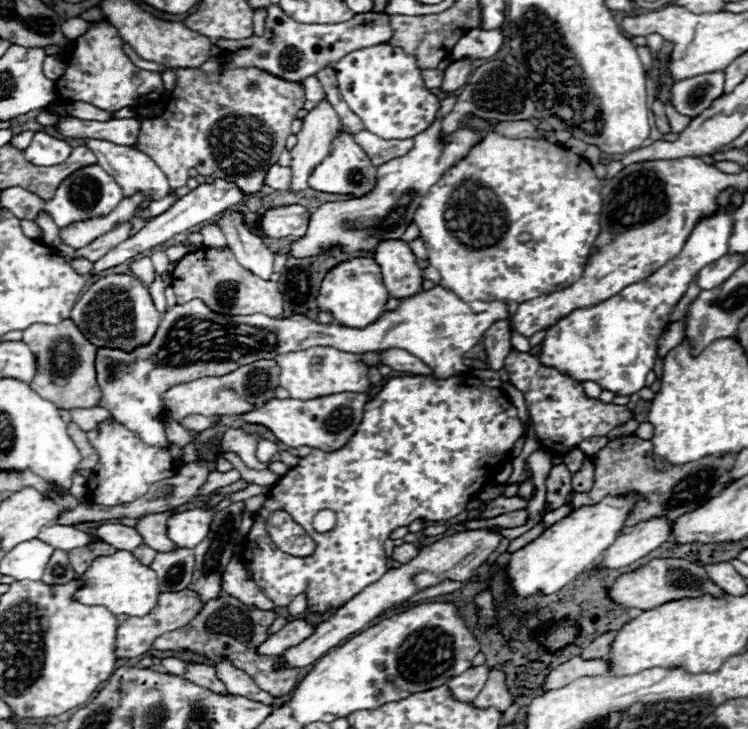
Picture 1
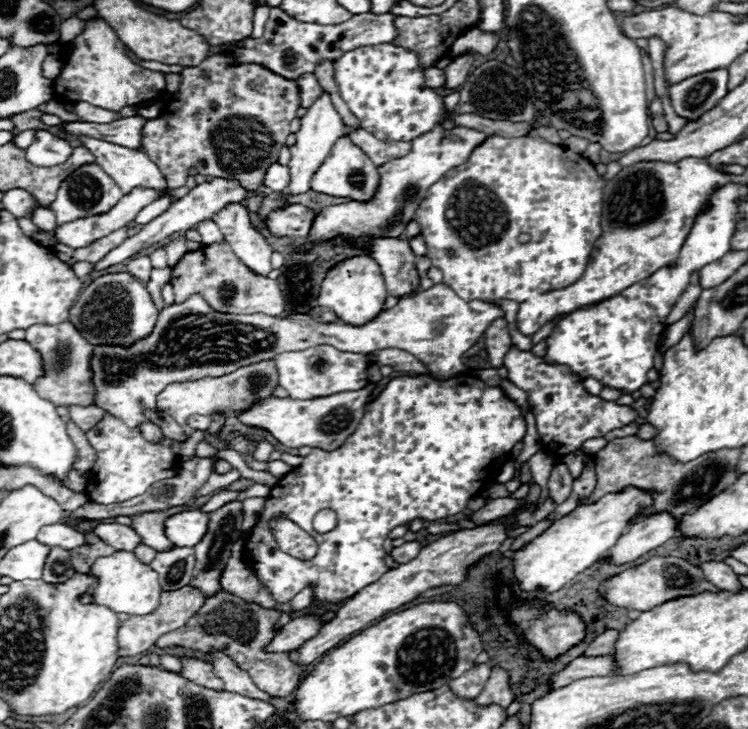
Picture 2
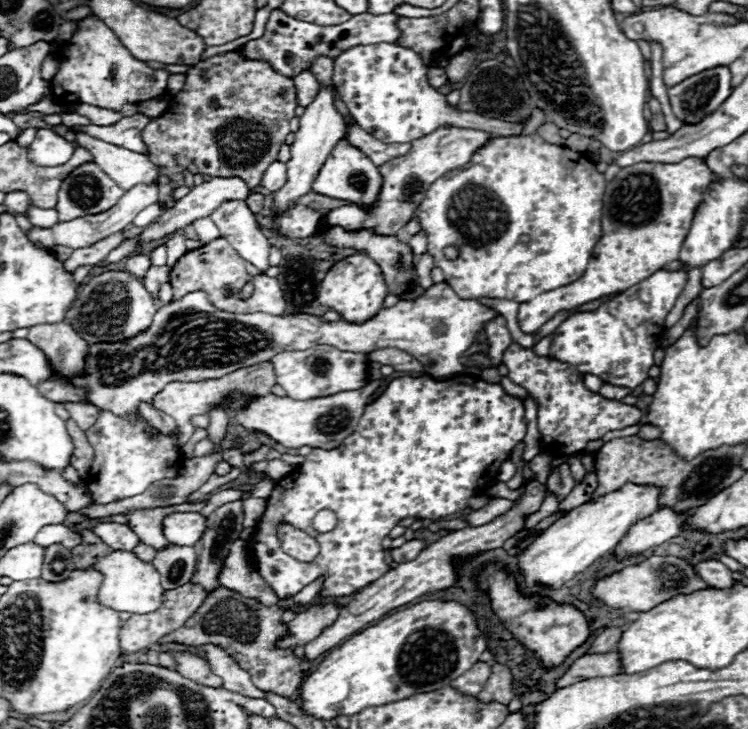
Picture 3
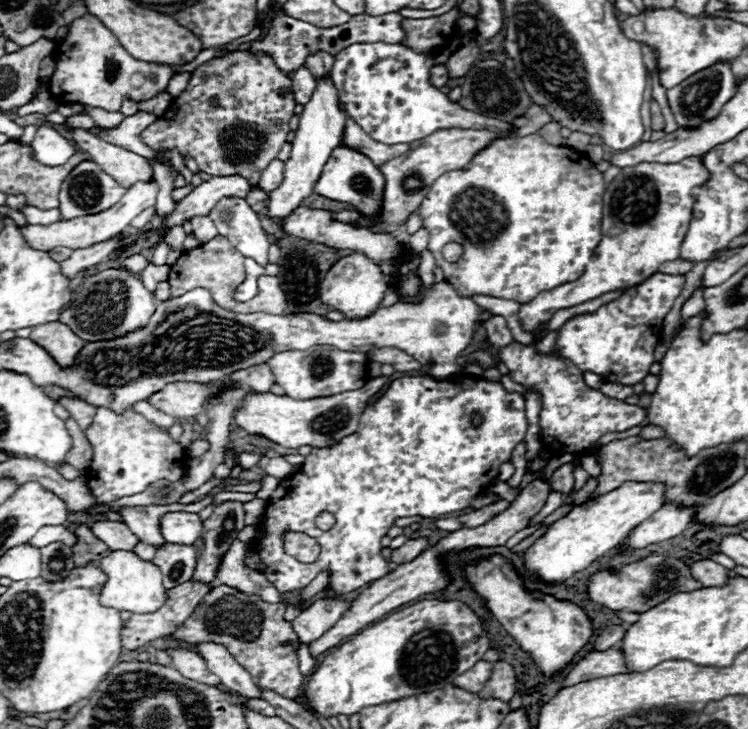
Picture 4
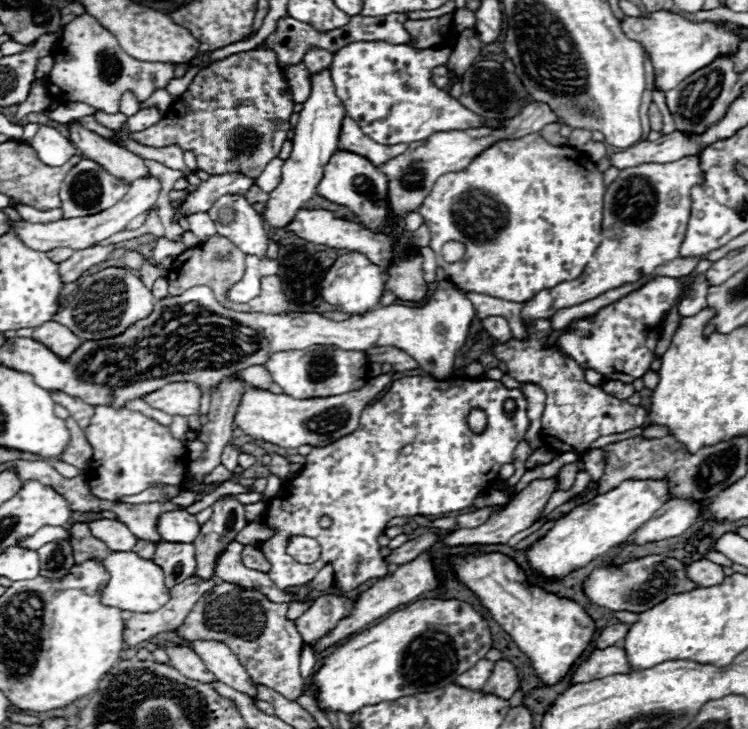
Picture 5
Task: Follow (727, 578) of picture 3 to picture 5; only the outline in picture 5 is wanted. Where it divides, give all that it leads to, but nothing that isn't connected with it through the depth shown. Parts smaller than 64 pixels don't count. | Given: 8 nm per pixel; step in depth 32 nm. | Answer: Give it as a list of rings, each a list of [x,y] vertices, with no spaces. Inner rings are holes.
[[[698,560],[688,566],[688,576],[700,584],[700,586],[716,586],[722,584],[726,574],[720,564],[714,564],[710,560]]]

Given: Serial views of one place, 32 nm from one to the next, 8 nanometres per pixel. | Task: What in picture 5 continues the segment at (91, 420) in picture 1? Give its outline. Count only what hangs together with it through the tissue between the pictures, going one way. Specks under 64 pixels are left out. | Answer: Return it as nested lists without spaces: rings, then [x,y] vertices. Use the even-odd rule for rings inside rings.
[[[60,392],[60,394],[52,394],[52,398],[54,398],[56,404],[62,404],[62,406],[70,412],[70,416],[78,422],[78,426],[80,426],[82,430],[90,424],[92,416],[94,416],[94,406],[82,402],[80,398],[74,398],[74,396],[68,396],[68,394],[62,394],[62,392]]]

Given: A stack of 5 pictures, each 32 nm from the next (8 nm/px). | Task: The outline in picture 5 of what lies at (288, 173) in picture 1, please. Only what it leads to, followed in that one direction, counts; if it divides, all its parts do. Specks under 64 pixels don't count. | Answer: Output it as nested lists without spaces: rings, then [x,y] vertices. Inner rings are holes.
[[[274,158],[274,160],[264,168],[264,172],[260,174],[256,186],[258,186],[260,190],[264,190],[264,192],[272,192],[272,190],[280,184],[280,180],[282,180],[282,164],[284,164],[284,160]]]

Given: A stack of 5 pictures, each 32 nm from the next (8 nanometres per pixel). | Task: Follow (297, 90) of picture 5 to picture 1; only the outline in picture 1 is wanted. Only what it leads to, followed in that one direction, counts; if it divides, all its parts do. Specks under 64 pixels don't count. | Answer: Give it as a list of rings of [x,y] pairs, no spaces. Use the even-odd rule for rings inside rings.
[[[316,76],[306,78],[302,84],[306,88],[306,104],[304,104],[304,108],[312,110],[314,106],[318,106],[326,98],[326,92],[322,90],[322,86],[320,86],[320,82],[318,82]]]

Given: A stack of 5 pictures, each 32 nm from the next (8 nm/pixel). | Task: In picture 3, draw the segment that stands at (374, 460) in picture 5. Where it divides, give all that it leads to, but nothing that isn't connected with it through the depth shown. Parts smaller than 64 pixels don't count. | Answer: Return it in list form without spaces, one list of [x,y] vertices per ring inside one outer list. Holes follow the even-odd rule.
[[[464,374],[448,380],[436,380],[432,376],[396,378],[372,404],[366,406],[354,434],[350,434],[336,450],[312,450],[296,470],[278,480],[270,498],[266,500],[266,510],[260,516],[254,534],[246,542],[246,552],[248,556],[256,558],[256,572],[268,586],[272,586],[280,600],[298,594],[304,586],[312,584],[320,576],[324,578],[318,592],[322,600],[350,596],[390,570],[390,566],[384,562],[382,540],[400,520],[440,520],[468,508],[468,498],[476,496],[490,480],[498,476],[500,464],[510,458],[512,448],[522,442],[524,434],[524,406],[518,398],[508,396],[500,384],[488,384]],[[324,508],[336,512],[338,524],[334,530],[320,534],[312,528],[312,518]],[[282,520],[292,522],[292,526],[316,538],[320,552],[312,562],[300,562],[282,552],[276,538],[276,524]]]

